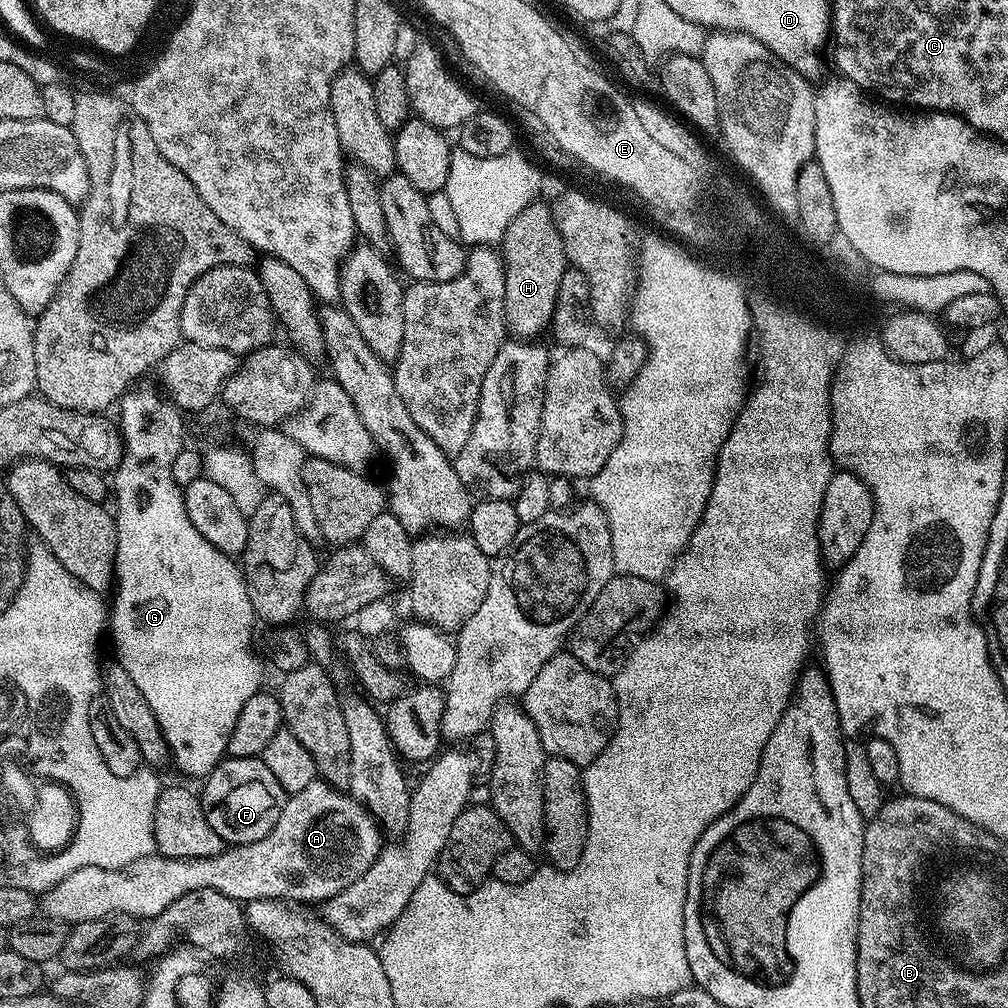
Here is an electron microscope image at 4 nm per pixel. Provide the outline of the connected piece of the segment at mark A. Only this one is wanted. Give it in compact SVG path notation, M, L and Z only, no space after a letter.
M318 778L310 782L306 790L293 792L285 799L282 814L278 814L278 822L274 822L274 830L270 830L266 838L258 838L258 842L233 844L213 856L189 860L153 854L146 858L138 858L124 868L82 866L82 870L66 874L62 882L43 893L42 912L44 908L43 915L47 919L57 920L65 926L107 916L151 918L162 914L172 902L177 902L178 898L192 890L218 890L218 894L226 894L226 898L234 898L241 902L281 899L316 906L329 900L334 894L346 890L350 882L358 882L358 878L362 878L362 874L370 870L382 847L380 836L382 837L382 829L376 823L376 819L351 794L333 788L331 784L326 784Z

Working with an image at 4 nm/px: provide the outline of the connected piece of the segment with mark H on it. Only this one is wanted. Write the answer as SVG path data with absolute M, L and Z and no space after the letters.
M537 198L525 206L522 214L518 214L518 218L506 226L502 241L506 274L504 326L515 339L529 342L549 331L558 298L558 286L562 286L562 274L570 267L552 208L544 205L542 200Z

